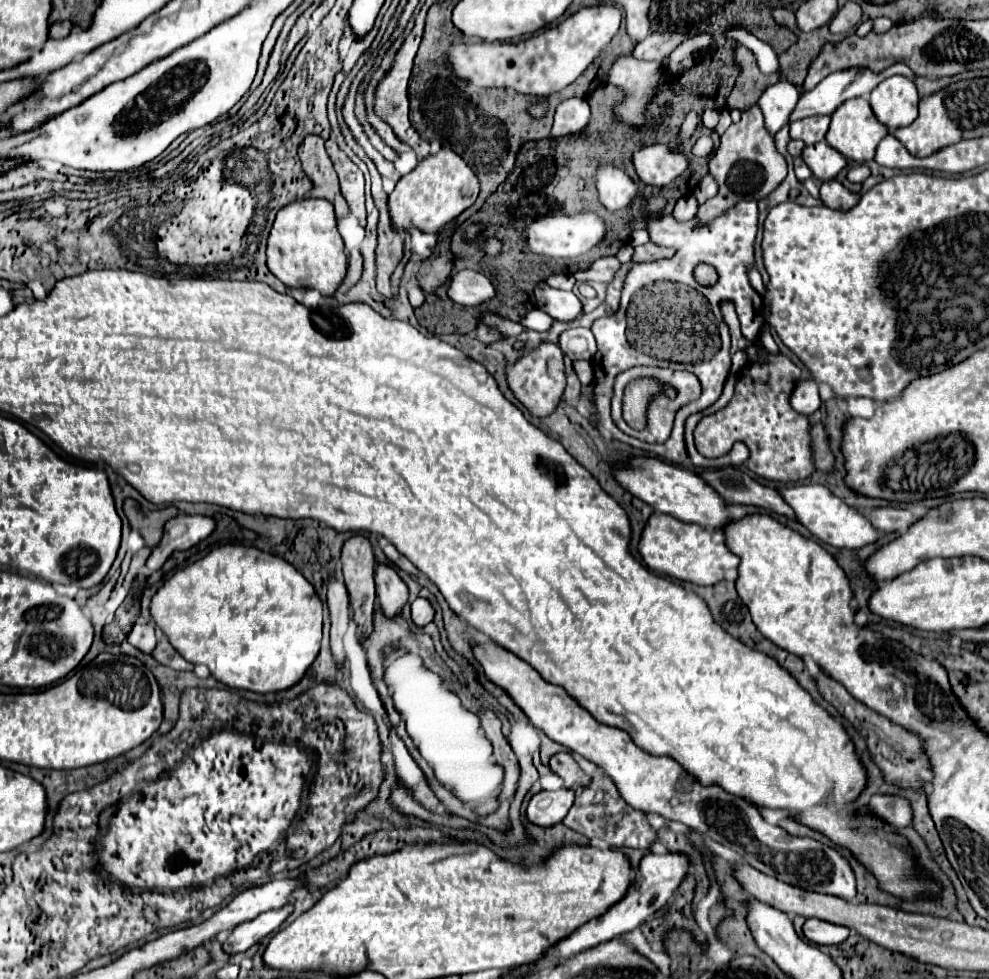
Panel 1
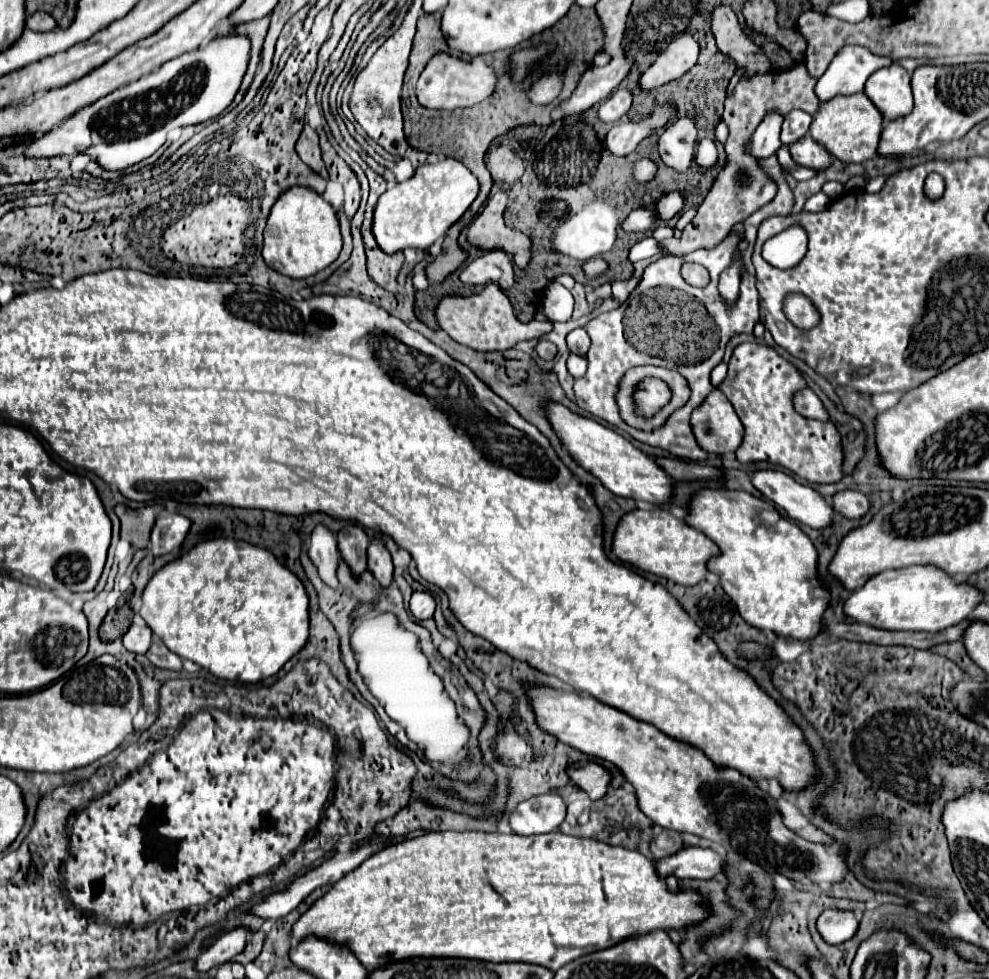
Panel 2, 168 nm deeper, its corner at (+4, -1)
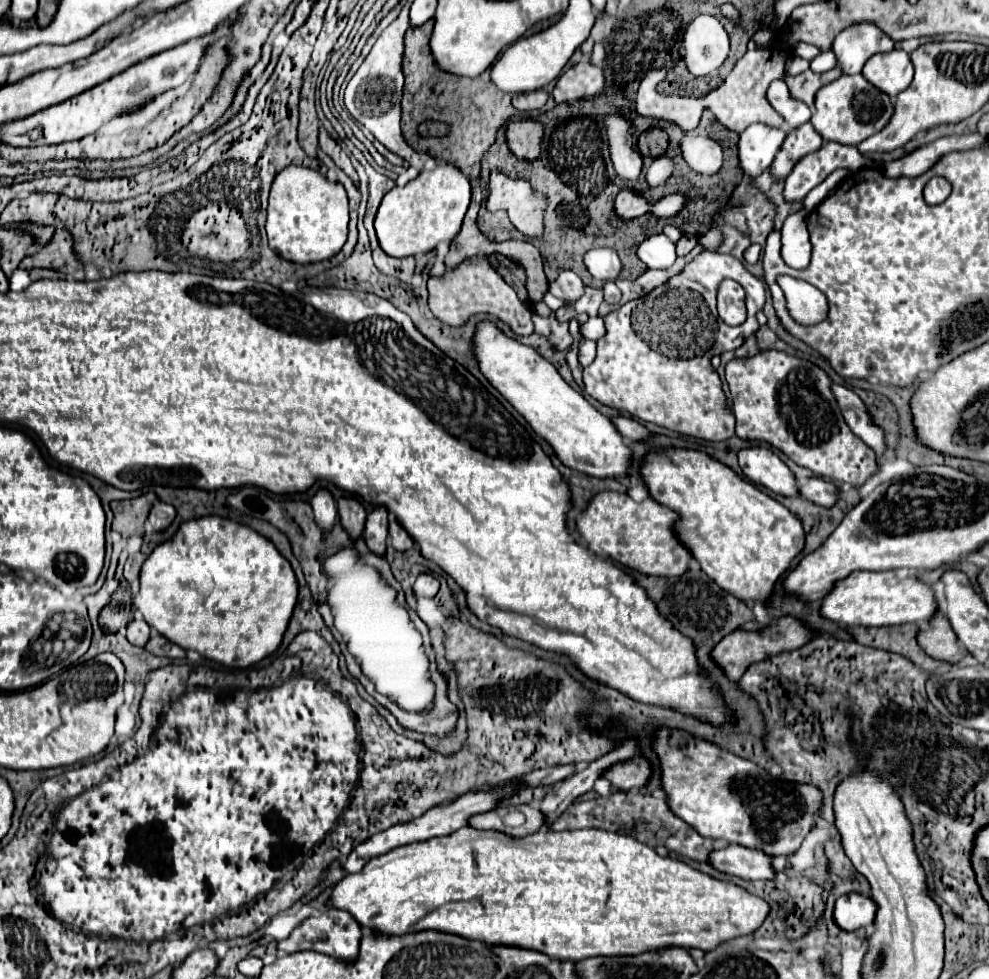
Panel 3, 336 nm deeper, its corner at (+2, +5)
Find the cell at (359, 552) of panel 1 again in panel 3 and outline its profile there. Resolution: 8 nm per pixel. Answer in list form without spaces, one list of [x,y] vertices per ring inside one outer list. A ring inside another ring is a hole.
[[[340,499],[338,501],[338,517],[344,527],[344,531],[350,535],[352,541],[358,541],[364,531],[366,523],[366,509],[360,501],[356,499]]]

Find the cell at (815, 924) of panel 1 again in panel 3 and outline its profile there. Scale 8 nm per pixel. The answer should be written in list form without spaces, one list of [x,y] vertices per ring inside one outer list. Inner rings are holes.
[[[848,893],[836,899],[834,921],[844,931],[856,931],[860,927],[872,925],[874,911],[876,907],[872,899],[858,893]]]

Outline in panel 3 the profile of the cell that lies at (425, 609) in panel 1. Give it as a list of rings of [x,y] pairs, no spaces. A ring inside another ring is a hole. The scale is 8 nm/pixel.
[[[422,573],[422,575],[416,579],[416,583],[414,583],[414,593],[416,593],[418,597],[428,597],[428,599],[432,599],[432,597],[438,593],[438,587],[440,587],[440,583],[438,583],[434,577]]]

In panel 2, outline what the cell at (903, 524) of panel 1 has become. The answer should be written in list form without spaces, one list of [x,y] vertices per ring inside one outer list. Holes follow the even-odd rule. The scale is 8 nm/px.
[[[850,489],[848,491],[838,491],[836,495],[832,495],[830,503],[836,509],[836,513],[840,513],[846,519],[860,519],[870,509],[868,497],[864,493],[850,491]]]

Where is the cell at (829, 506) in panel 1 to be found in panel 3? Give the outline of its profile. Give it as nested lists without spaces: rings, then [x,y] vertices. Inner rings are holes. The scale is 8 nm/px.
[[[752,447],[738,451],[742,473],[756,485],[762,485],[784,497],[798,497],[798,481],[786,463],[770,449]]]

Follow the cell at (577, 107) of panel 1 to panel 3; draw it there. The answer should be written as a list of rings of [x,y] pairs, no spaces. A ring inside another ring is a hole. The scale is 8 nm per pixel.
[[[590,39],[582,43],[582,59],[578,65],[570,67],[566,73],[558,77],[556,83],[556,101],[572,101],[572,99],[584,99],[592,95],[600,95],[604,91],[604,67],[594,65],[590,61],[592,55],[592,43]],[[592,93],[592,95],[590,95]]]

